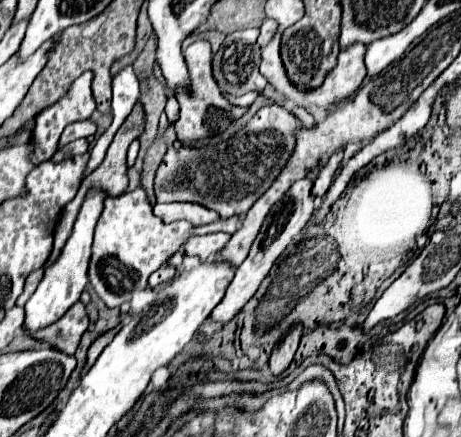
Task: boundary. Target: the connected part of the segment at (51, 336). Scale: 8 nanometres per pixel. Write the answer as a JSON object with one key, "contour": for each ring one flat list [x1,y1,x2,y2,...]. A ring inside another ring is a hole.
{"contour":[[78,300,74,306,70,306,70,310,58,322,54,322,54,326,46,326,46,330,38,330,38,334,28,334,28,336,34,340,42,340,50,348,62,350,64,354,72,356,88,324,90,320,88,320,86,308]]}

